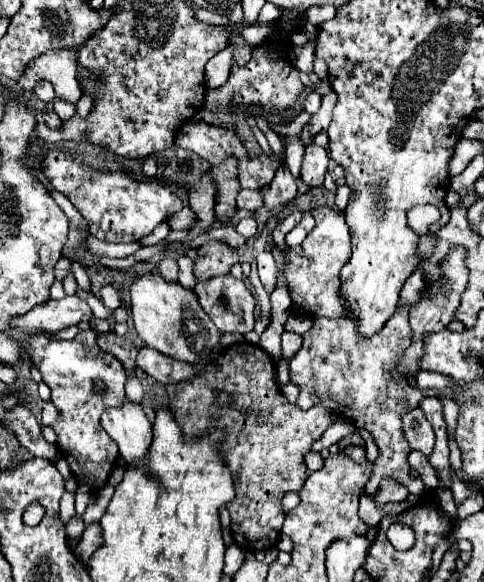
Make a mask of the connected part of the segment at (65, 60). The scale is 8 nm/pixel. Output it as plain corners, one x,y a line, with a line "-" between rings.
52,49
28,63
18,85
24,91
32,91
38,81
50,81
54,85
56,97
78,103
82,93
76,83
76,69
78,57
74,49

